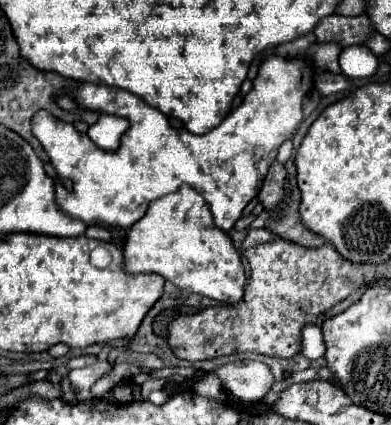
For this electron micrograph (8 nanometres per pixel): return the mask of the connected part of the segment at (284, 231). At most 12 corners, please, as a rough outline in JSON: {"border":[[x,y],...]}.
{"border":[[294,158],[286,164],[284,200],[270,214],[266,230],[318,248],[326,240],[304,228],[298,206]]}

